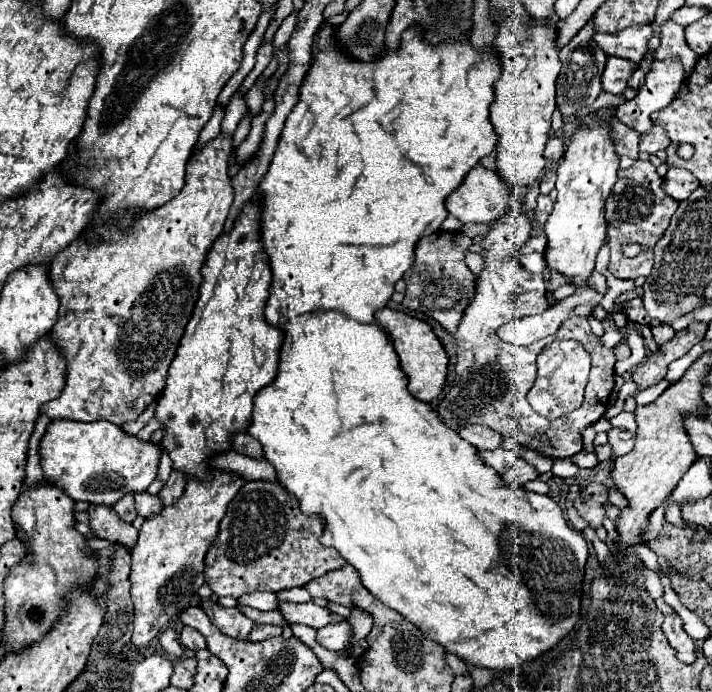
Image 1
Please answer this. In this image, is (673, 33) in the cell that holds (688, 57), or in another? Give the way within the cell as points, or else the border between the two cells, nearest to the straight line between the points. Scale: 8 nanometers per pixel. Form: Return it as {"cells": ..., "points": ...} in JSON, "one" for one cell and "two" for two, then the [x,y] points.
{"cells":"one","points":[[676,46]]}

